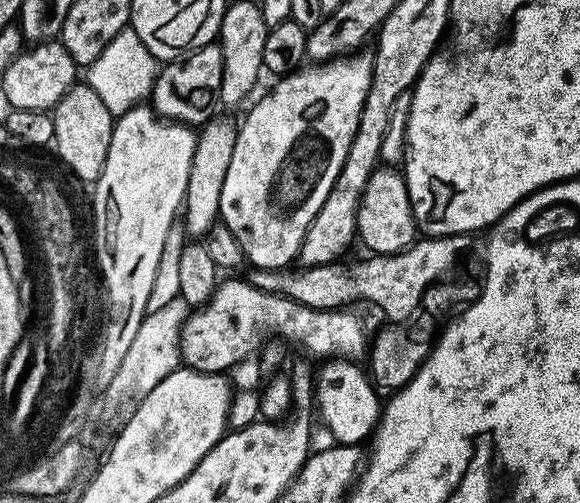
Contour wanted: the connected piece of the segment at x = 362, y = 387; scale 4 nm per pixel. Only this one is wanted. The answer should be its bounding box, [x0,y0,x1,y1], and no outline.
[316,361,380,444]

